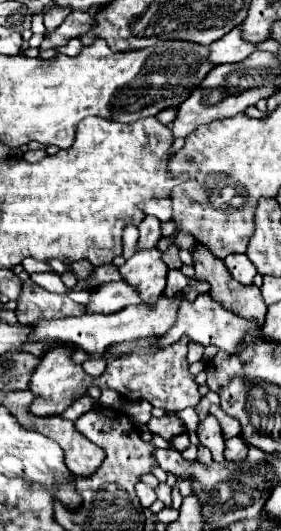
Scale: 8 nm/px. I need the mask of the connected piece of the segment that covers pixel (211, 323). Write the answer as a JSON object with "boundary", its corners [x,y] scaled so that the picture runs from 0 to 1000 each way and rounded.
{"boundary":[[[740,550],[698,557],[698,565],[655,565],[648,573],[648,588],[633,588],[633,610],[619,610],[619,618],[605,618],[605,625],[591,625],[584,633],[569,633],[569,652],[598,652],[633,644],[648,633],[669,633],[683,644],[705,644],[719,652],[769,652],[783,659],[804,663],[847,663],[861,655],[875,655],[868,648],[868,633],[883,633],[890,621],[932,621],[932,610],[918,610],[911,603],[883,603],[847,595],[840,588],[804,584],[783,569],[769,569]]]}

